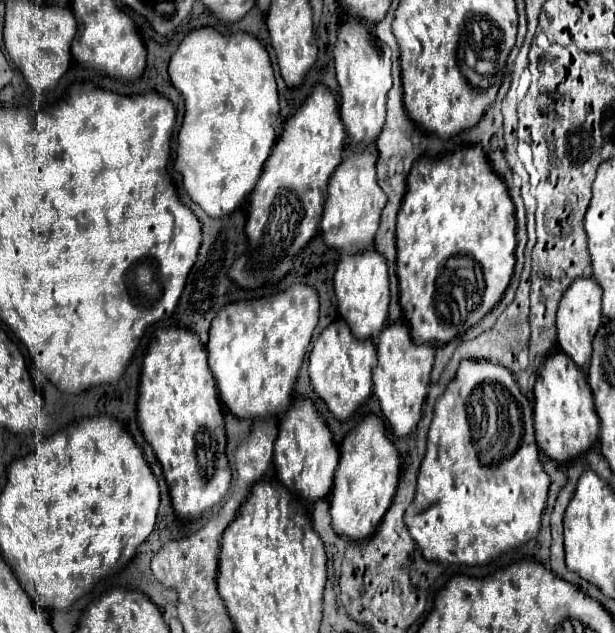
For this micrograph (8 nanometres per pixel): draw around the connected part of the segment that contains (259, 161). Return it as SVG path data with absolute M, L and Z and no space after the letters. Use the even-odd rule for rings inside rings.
M200 27L190 31L182 39L178 49L170 57L168 73L186 103L184 123L178 133L174 169L182 175L182 183L190 199L198 203L210 217L230 215L246 201L246 197L258 183L262 165L278 137L280 107L270 55L266 47L260 45L260 41L250 33L224 35L212 27Z

